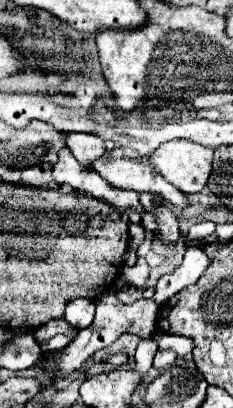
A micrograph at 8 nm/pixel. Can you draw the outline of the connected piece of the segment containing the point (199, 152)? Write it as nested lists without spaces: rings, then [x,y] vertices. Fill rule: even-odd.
[[[171,140],[161,144],[161,148],[157,148],[149,158],[153,166],[165,176],[165,180],[169,180],[175,188],[195,194],[207,186],[213,150],[191,140]]]

